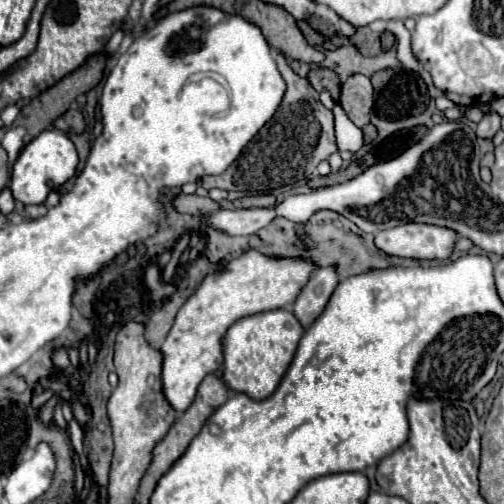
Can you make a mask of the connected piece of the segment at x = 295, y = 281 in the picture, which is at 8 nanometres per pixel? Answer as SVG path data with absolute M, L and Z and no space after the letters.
M248 250L232 260L224 270L208 274L198 290L180 308L166 342L160 346L164 354L164 394L170 404L178 412L184 412L192 404L204 376L216 372L224 362L222 338L236 320L248 314L294 304L314 270L316 264L306 258L274 258L256 250Z

